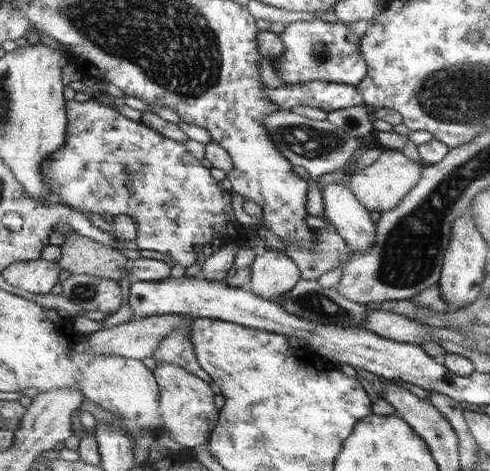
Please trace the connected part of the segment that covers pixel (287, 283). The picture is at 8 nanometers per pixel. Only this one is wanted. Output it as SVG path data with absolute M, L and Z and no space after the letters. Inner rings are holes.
M269 248L265 253L258 251L250 267L251 279L246 287L254 294L270 300L276 300L285 292L291 291L300 282L302 276L302 271L293 258L290 258L285 252L278 252L278 250L271 250Z

